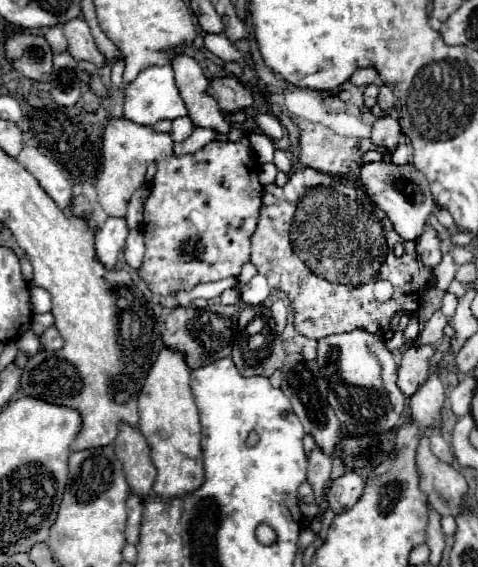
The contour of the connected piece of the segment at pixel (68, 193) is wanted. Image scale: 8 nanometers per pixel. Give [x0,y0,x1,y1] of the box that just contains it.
[16,144,72,208]

